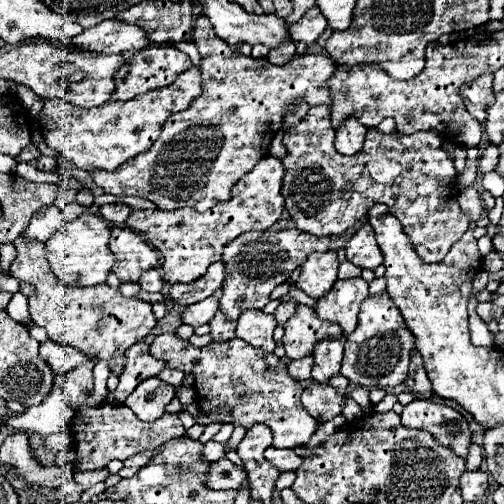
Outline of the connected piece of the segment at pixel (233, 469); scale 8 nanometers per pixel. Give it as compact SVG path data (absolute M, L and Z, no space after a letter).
M222 458L212 464L212 472L208 476L208 486L216 490L228 490L228 488L242 488L248 484L248 472L242 466L236 466L228 458Z

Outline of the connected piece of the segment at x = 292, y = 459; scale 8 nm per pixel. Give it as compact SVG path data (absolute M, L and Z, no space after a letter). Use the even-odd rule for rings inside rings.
M266 448L264 456L270 460L270 464L274 464L280 472L284 470L298 470L302 464L302 458L296 454L296 450L284 450L284 448Z

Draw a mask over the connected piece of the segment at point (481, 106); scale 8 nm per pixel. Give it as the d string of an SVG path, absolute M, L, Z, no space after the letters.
M482 74L480 78L476 78L470 84L464 84L462 90L462 100L466 104L466 110L480 122L484 124L486 120L486 108L488 104L492 104L494 100L494 92L492 92L492 74Z

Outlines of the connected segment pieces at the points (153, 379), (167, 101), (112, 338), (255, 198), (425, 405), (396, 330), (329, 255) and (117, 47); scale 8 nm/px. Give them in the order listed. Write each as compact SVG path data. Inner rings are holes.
M150 376L142 380L136 390L126 398L126 406L144 422L152 422L164 414L166 404L174 398L176 388L172 384L164 384L158 376Z
M190 66L186 72L182 72L176 78L174 84L152 90L148 94L140 94L140 96L136 96L132 100L126 100L126 102L110 100L108 104L86 110L86 108L72 106L70 102L60 100L60 98L48 98L48 100L44 100L44 110L42 110L42 116L40 116L44 142L46 142L46 146L60 152L76 168L82 168L82 170L88 170L88 172L92 172L92 170L116 170L126 160L136 158L138 154L146 152L154 144L154 140L160 136L160 128L162 128L164 120L172 112L180 112L180 110L188 108L188 102L192 102L198 94L200 94L200 70L196 66Z
M14 244L18 256L10 264L10 274L20 280L28 280L34 284L34 294L28 298L30 302L30 320L36 326L42 326L48 336L62 344L74 346L76 350L106 360L114 374L120 374L126 364L126 350L146 338L156 324L152 314L152 304L142 302L138 298L124 298L118 290L112 290L108 284L98 288L72 288L64 286L56 280L50 270L50 262L46 258L44 244Z
M264 156L252 168L252 172L248 172L244 180L240 180L240 184L232 186L230 200L216 204L208 212L196 212L194 208L180 208L172 212L132 210L126 226L144 236L146 242L162 252L162 258L166 258L166 266L162 266L162 270L168 284L192 282L200 278L212 262L222 258L222 248L228 242L248 230L268 230L280 218L284 208L284 196L280 194L284 172L286 170L282 166L282 160Z
M416 398L402 412L402 424L406 428L426 430L436 442L450 448L454 454L466 458L470 446L470 426L464 416L444 416L444 406L432 400Z
M386 292L368 296L362 302L356 330L346 338L342 376L346 376L352 384L358 384L364 388L398 386L404 382L404 376L408 372L412 348L414 348L412 332L404 328L404 318L400 316L392 298Z
M330 250L308 256L308 260L302 264L296 288L318 300L334 286L336 280L338 280L338 258L336 252Z
M104 20L78 34L72 44L92 48L92 52L138 52L150 46L146 30L124 20Z

